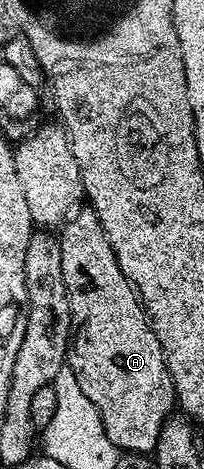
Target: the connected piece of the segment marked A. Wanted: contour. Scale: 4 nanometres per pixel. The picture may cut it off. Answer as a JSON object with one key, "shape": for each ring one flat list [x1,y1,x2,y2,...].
{"shape":[[76,210,62,224,57,238,61,249,61,277,65,281,73,328,69,366,75,371,77,384,98,409,109,441,120,452,154,452,163,422,172,414,177,403,175,382,171,380,161,341,151,327,151,320,147,318,135,288,125,277,121,265,117,265,113,245,109,245,109,237,105,237,105,229,101,229,101,221,95,211]]}

